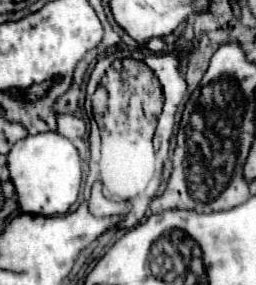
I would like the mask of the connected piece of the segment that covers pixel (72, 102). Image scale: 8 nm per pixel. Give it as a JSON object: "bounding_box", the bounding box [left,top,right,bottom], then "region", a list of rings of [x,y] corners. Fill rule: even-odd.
{"bounding_box":[56,63,88,113],"region":[[[84,63],[76,75],[74,75],[74,85],[70,87],[68,93],[64,93],[58,101],[56,101],[56,113],[76,113],[78,111],[78,99],[80,99],[80,83],[82,83],[82,77],[86,73],[86,67],[88,63]]]}

